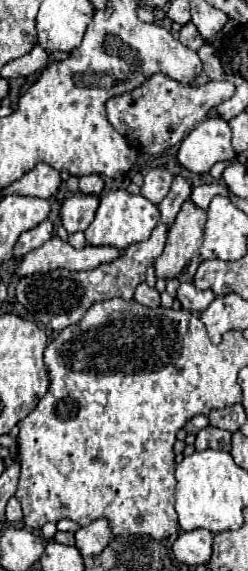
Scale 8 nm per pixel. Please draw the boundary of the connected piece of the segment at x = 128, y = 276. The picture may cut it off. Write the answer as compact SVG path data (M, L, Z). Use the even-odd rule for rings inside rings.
M175 176L169 194L157 204L157 208L161 212L161 222L155 226L155 230L151 232L151 236L147 240L127 246L119 258L115 258L113 262L99 264L93 270L83 270L83 272L51 270L51 272L39 272L39 274L21 278L17 284L17 300L35 316L37 322L41 322L47 328L57 330L57 332L61 332L63 328L67 328L71 324L77 324L83 318L83 314L89 310L89 306L95 302L111 300L115 296L119 296L123 300L131 300L137 284L141 284L145 280L147 266L151 266L155 262L155 258L163 252L169 226L173 224L181 204L189 198L189 194L191 194L189 182L181 176Z

